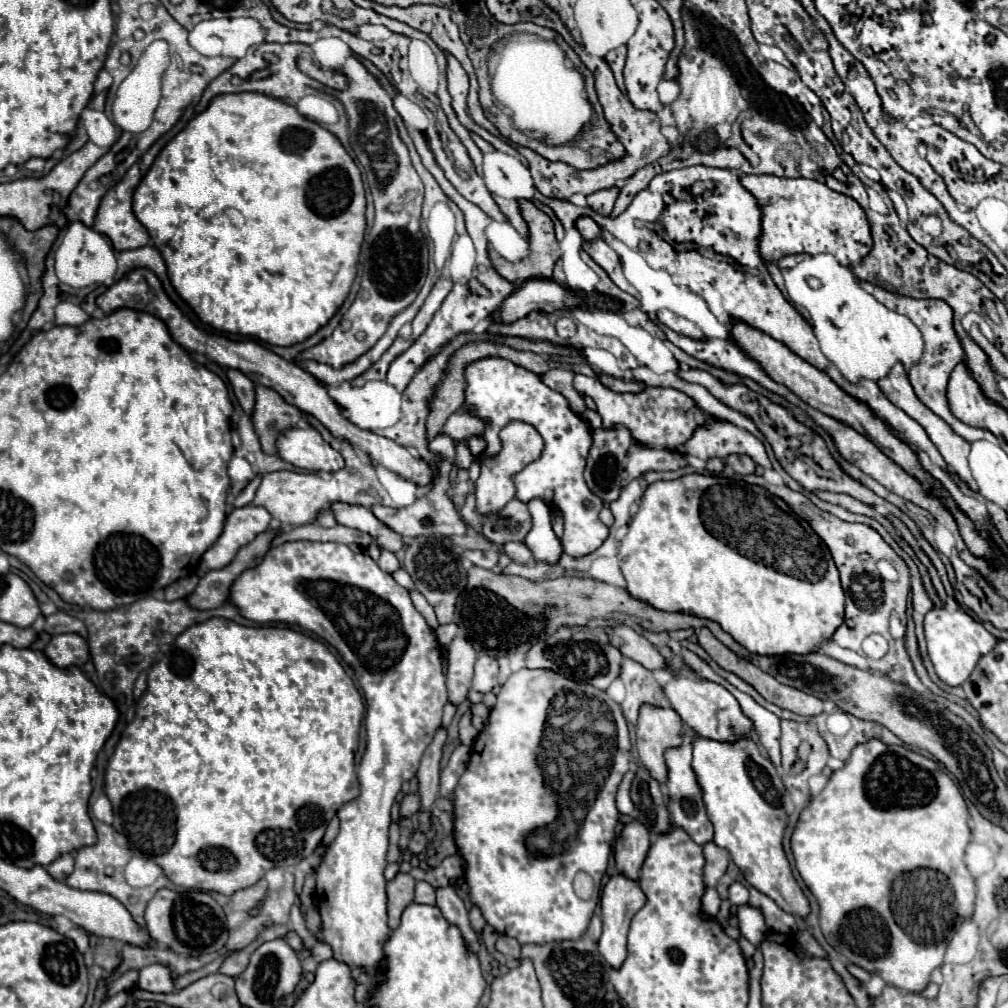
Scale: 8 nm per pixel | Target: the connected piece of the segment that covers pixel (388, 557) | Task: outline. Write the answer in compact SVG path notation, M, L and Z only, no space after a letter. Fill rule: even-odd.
M380 551L380 557L378 557L378 567L382 569L382 571L388 571L388 573L394 573L398 567L400 567L400 563L398 563L398 559L396 559L396 555L392 555L390 551Z

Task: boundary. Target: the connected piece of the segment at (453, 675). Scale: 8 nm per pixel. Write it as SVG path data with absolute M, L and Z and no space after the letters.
M458 635L450 643L446 657L448 657L448 671L446 671L448 695L454 705L460 705L468 695L468 685L474 675L476 651L468 641L468 637Z

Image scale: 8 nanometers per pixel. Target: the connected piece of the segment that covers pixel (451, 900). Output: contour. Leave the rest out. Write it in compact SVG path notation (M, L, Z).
M438 887L438 889L436 889L436 905L440 907L440 911L444 913L444 917L446 917L450 923L454 923L454 925L460 927L460 931L462 931L464 939L468 941L470 949L472 949L474 953L478 953L478 947L480 947L480 945L478 945L478 937L476 937L476 933L474 933L472 927L470 927L468 911L466 911L462 899L454 893L454 889L452 889L452 887Z

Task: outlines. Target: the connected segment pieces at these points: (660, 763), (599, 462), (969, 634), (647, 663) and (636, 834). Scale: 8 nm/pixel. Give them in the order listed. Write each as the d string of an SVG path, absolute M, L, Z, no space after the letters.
M640 705L636 723L636 747L640 761L648 767L650 775L664 783L666 763L664 751L684 743L684 723L674 709L656 705Z
M612 425L608 429L592 431L592 449L584 479L592 493L602 501L614 501L622 489L622 469L628 445L632 441L630 431L624 425Z
M932 609L924 617L924 631L926 631L926 643L928 643L928 655L934 663L934 669L938 677L948 685L962 685L968 675L974 671L978 659L986 653L990 653L996 645L996 637L984 629L984 625L976 619L972 619L966 611L946 611Z
M616 627L616 631L610 633L610 643L618 647L622 655L634 659L646 669L668 669L668 661L664 659L664 655L632 627Z
M632 819L628 825L624 825L614 845L614 857L616 857L618 871L630 879L638 879L638 871L644 863L648 847L650 847L648 829L638 819Z

